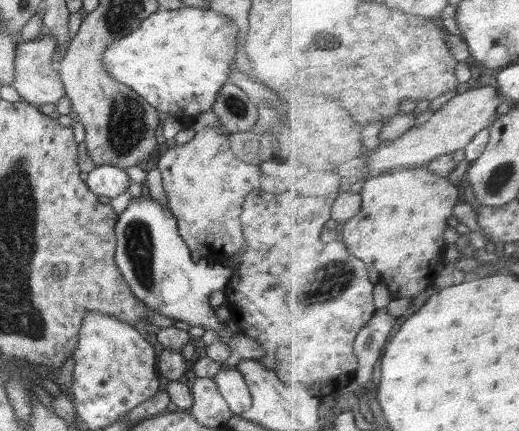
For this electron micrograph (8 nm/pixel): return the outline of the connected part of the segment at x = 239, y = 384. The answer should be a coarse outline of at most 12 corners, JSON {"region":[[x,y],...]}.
{"region":[[237,367],[213,377],[234,415],[251,407],[249,388]]}

